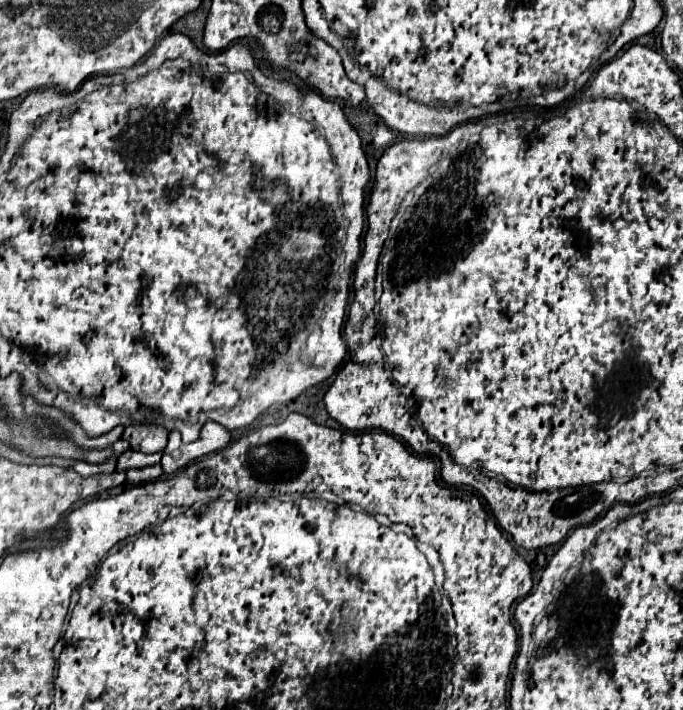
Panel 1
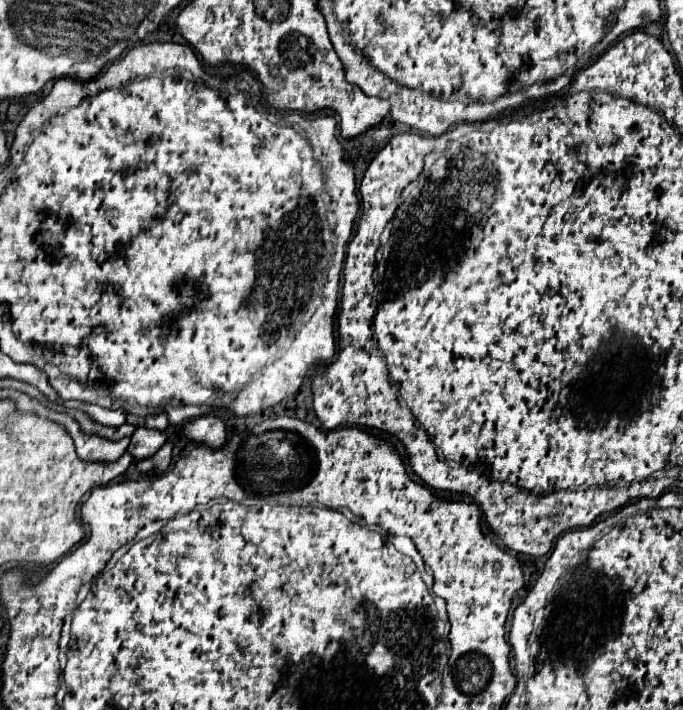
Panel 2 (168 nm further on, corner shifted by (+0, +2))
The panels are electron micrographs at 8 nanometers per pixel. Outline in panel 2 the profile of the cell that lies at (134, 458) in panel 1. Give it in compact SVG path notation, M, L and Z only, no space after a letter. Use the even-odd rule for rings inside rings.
M138 427L138 429L134 431L134 435L132 435L132 439L130 439L128 453L130 453L136 461L142 461L142 459L152 457L164 443L166 443L166 433Z

